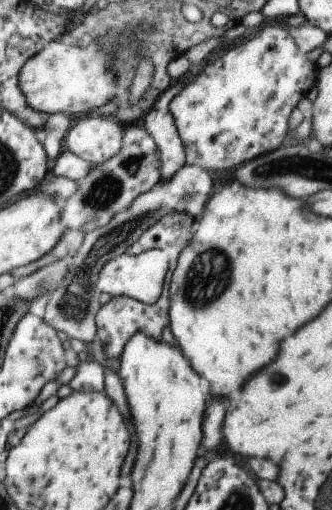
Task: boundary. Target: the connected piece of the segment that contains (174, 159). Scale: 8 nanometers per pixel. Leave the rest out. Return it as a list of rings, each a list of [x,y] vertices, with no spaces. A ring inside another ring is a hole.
[[[183,83],[169,86],[169,89],[156,99],[151,111],[145,113],[143,119],[143,125],[153,137],[160,153],[162,174],[160,181],[171,179],[177,173],[177,169],[181,169],[186,164],[186,153],[169,111],[171,99],[181,89],[183,89]]]

